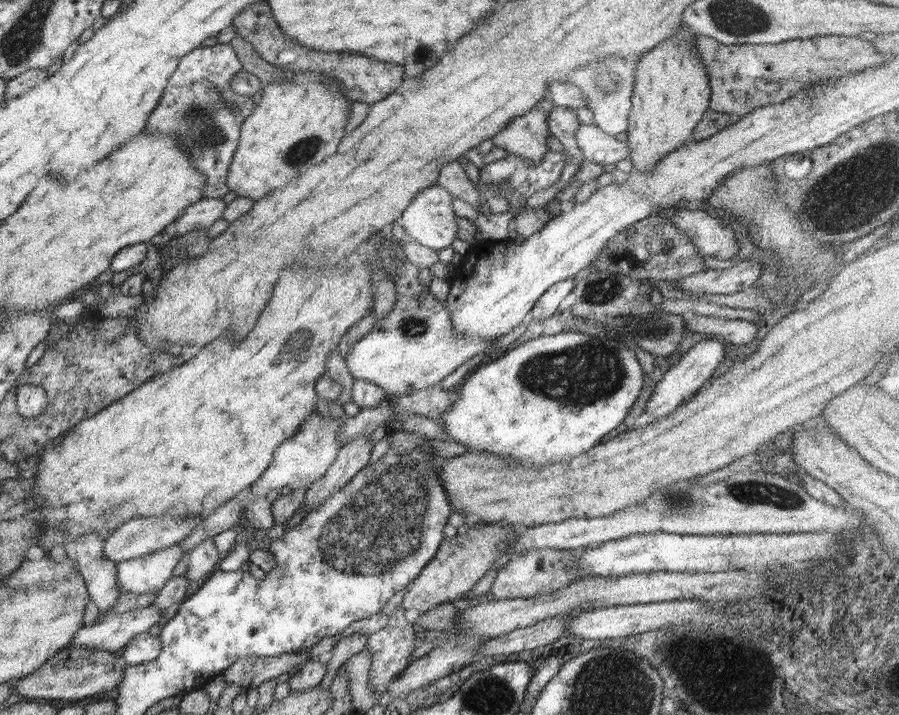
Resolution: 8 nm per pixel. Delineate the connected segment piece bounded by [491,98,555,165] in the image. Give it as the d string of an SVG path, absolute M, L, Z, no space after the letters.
M544 98L523 115L505 124L491 138L493 144L526 159L531 165L540 162L545 152L550 149L546 144L546 138L551 136L547 114L554 107L552 101Z

